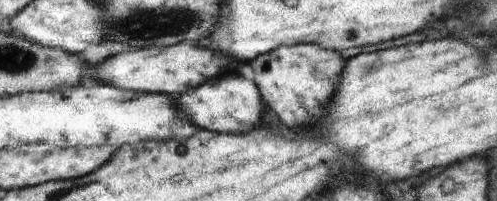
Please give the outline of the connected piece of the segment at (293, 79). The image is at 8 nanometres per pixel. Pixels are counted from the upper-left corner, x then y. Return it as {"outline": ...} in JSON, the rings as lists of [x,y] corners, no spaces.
{"outline":[[[317,44],[279,46],[267,55],[258,55],[250,65],[262,99],[279,117],[279,121],[283,121],[291,129],[299,129],[321,119],[333,95],[337,95],[335,91],[341,85],[344,70],[343,59],[335,51],[319,47]]]}

